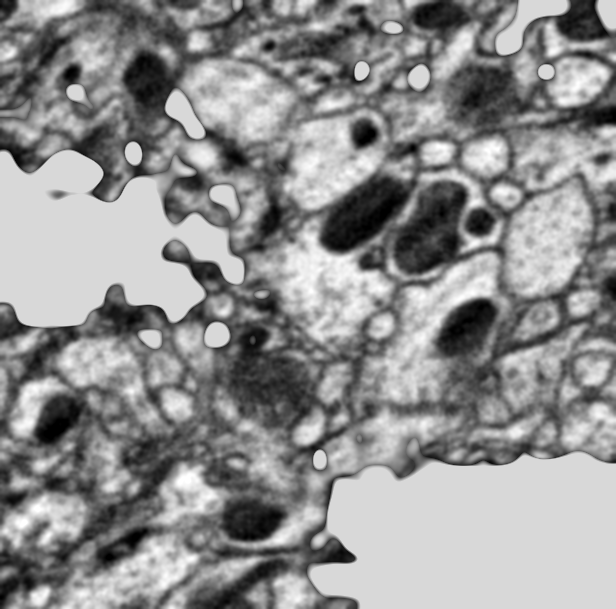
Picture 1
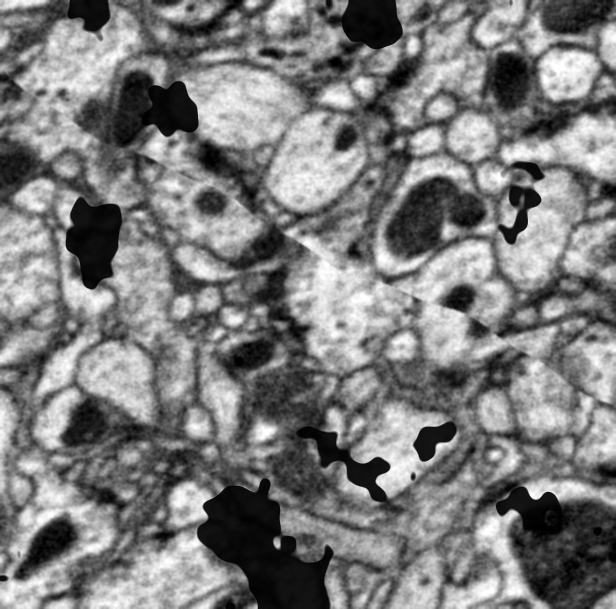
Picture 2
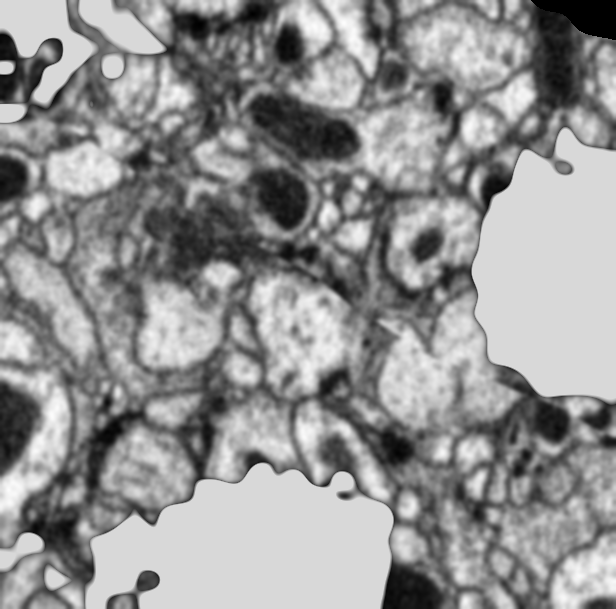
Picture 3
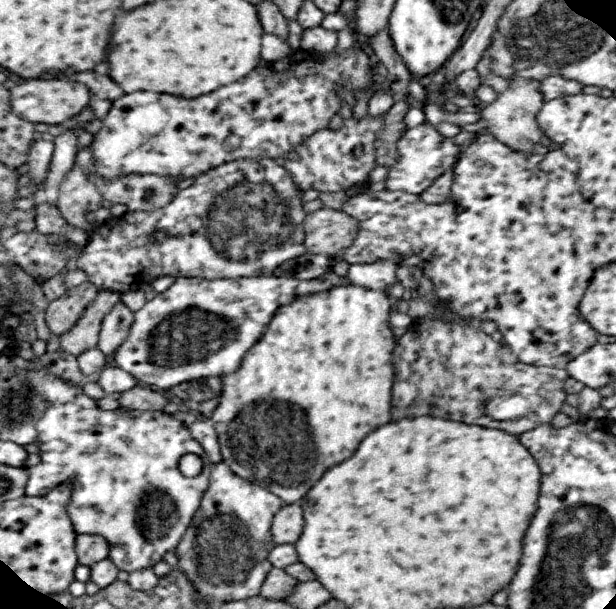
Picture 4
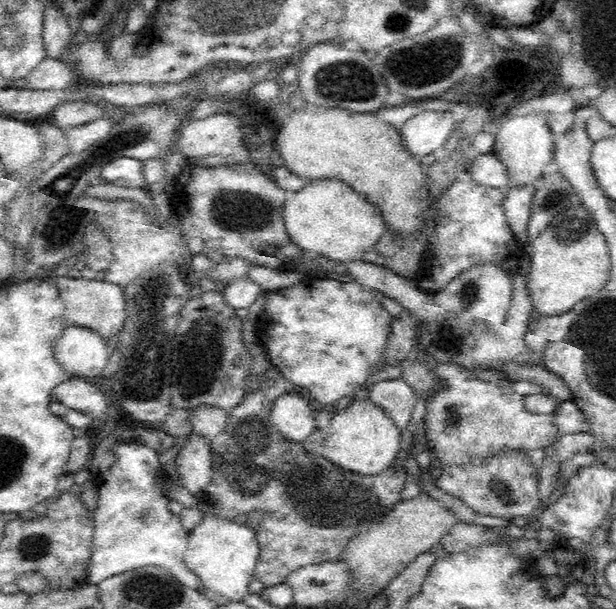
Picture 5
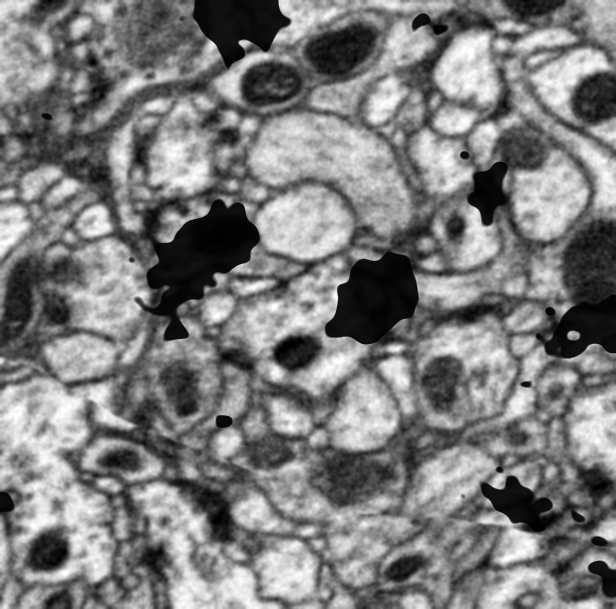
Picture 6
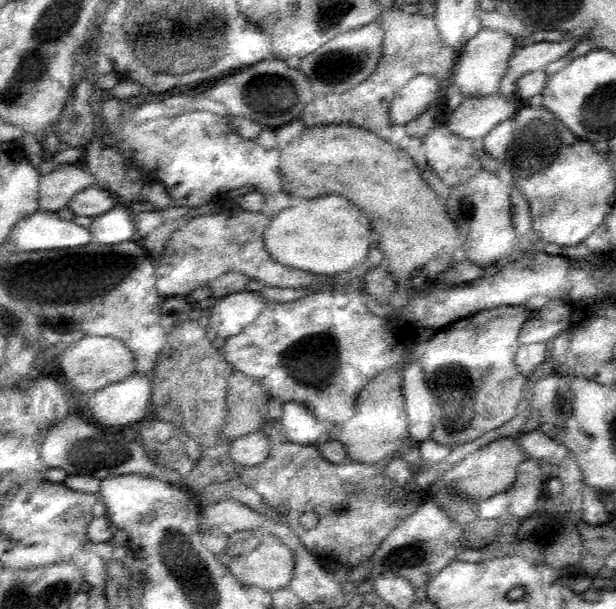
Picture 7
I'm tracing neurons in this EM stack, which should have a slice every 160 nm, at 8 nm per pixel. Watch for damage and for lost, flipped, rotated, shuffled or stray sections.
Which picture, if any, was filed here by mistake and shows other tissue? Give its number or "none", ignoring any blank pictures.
4

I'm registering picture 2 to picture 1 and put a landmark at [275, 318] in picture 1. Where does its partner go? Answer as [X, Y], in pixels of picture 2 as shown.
[290, 326]

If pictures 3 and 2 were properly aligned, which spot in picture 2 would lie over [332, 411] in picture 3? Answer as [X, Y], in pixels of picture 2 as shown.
[379, 244]

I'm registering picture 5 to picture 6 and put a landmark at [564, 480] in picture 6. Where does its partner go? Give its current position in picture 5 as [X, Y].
[533, 553]

